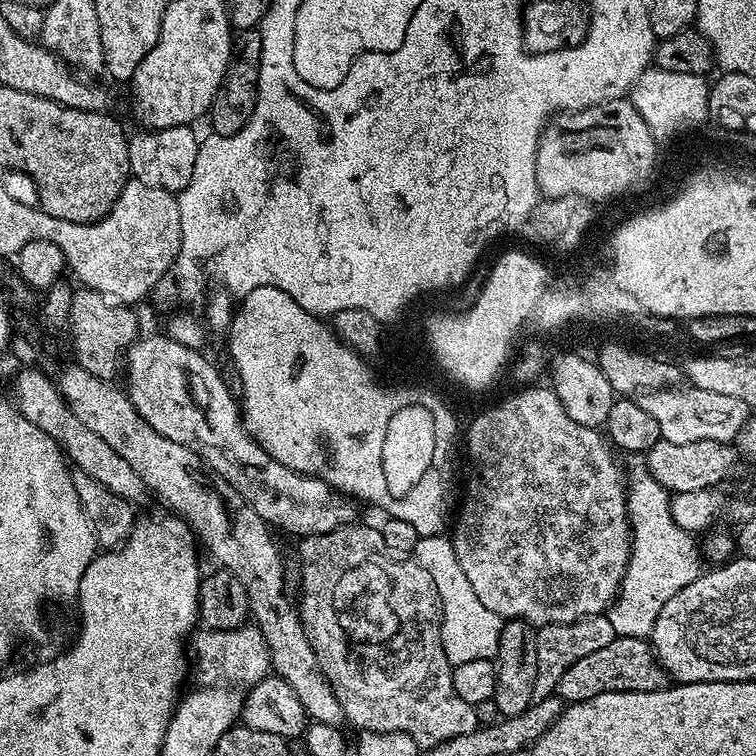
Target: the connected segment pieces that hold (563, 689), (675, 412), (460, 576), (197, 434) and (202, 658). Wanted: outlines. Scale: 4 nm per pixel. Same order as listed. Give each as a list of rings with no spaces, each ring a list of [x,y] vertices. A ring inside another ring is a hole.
[[[617,636],[608,646],[596,650],[584,658],[578,659],[558,680],[555,695],[568,704],[586,702],[590,698],[598,698],[598,694],[610,694],[611,692],[653,692],[659,688],[667,688],[670,684],[668,671],[660,665],[656,658],[656,652],[651,643],[642,637]]]
[[[691,386],[659,388],[657,392],[645,392],[638,403],[646,414],[658,422],[662,440],[670,442],[698,442],[713,440],[723,444],[735,441],[750,419],[750,410],[742,398],[727,394],[714,394],[714,390],[698,390]]]
[[[444,534],[422,536],[416,544],[414,558],[429,572],[430,578],[434,578],[434,586],[440,595],[440,637],[449,662],[474,662],[478,658],[495,661],[502,618],[494,614],[494,610],[486,610],[478,594],[474,594],[474,586],[470,586],[462,566],[458,566],[451,539]]]
[[[148,336],[137,339],[136,343],[129,346],[126,353],[126,376],[128,372],[128,384],[126,391],[130,402],[162,434],[162,438],[170,438],[170,442],[178,442],[178,446],[186,446],[186,450],[194,450],[198,458],[207,466],[209,472],[225,480],[250,506],[254,506],[254,514],[262,518],[270,526],[280,526],[295,538],[317,536],[334,532],[353,523],[357,519],[357,501],[343,492],[336,491],[326,482],[322,482],[316,476],[303,476],[301,472],[290,470],[282,466],[258,442],[249,435],[244,428],[242,413],[238,407],[237,397],[228,389],[226,381],[220,377],[220,372],[203,356],[201,349],[191,349],[181,342],[172,340],[171,336]]]
[[[245,622],[234,630],[200,630],[190,640],[190,672],[200,686],[251,686],[269,675],[266,638],[255,624]]]

